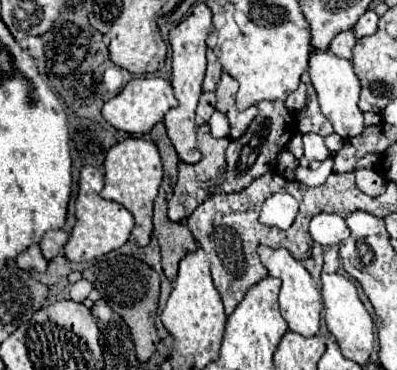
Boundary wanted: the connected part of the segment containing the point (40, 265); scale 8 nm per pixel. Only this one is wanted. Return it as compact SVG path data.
M32 244L24 254L20 254L20 258L16 258L16 264L28 272L46 272L46 268L48 268L46 258L42 256L40 246L36 246L36 244Z

